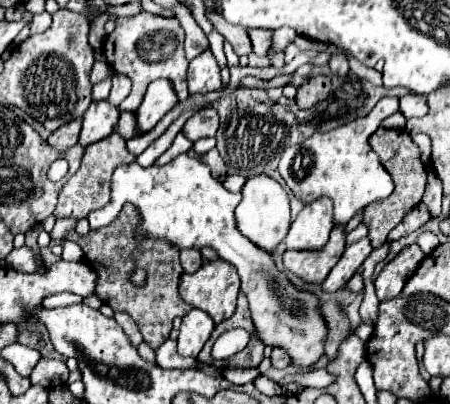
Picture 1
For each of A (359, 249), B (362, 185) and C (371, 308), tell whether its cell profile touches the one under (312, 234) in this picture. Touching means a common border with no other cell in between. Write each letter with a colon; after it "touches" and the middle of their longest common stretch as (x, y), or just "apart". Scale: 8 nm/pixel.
A: apart
B: touches (332, 205)
C: apart

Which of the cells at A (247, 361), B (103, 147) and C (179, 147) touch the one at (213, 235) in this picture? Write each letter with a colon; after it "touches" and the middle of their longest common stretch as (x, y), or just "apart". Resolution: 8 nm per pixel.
A: touches (259, 339)
B: touches (110, 187)
C: touches (170, 160)

